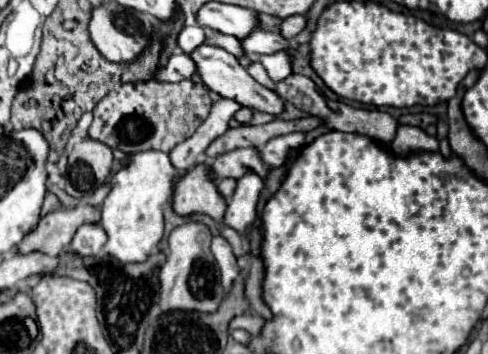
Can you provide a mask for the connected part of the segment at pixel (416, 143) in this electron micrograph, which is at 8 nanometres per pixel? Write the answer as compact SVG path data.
M399 126L397 136L391 142L391 148L397 156L409 156L409 154L417 154L417 152L437 152L439 142L437 142L437 138L427 136L421 128Z

